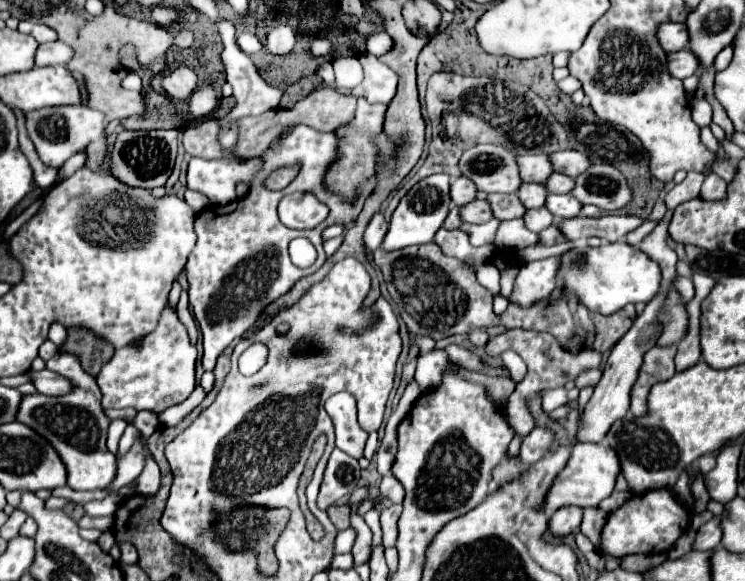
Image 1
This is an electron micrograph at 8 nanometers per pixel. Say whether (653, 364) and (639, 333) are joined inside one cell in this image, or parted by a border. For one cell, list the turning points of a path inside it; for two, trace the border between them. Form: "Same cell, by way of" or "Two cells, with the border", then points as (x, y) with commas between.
Two cells, with the border (629, 415), (632, 385), (634, 385), (636, 379), (638, 378), (640, 367), (643, 366), (643, 356), (647, 354), (649, 350), (652, 350), (655, 346)

